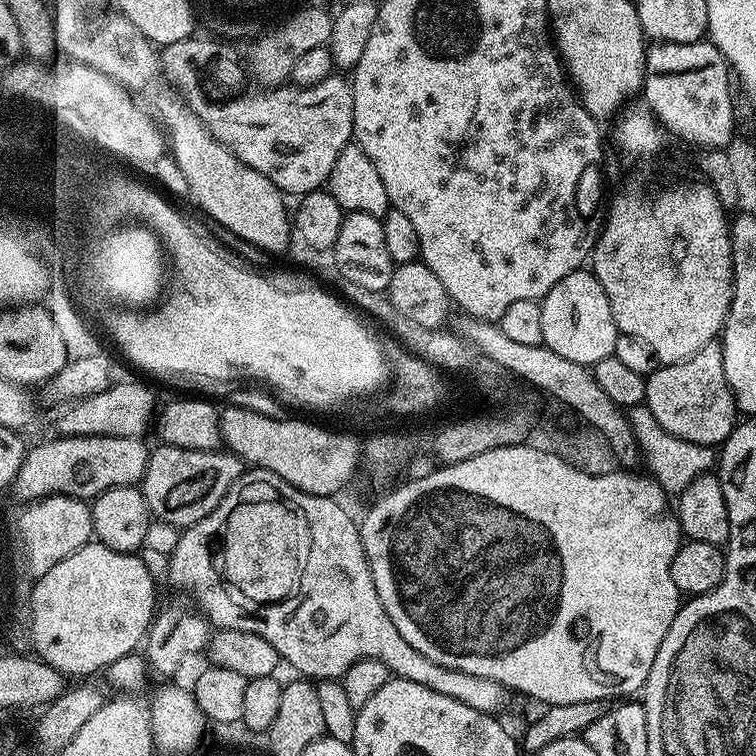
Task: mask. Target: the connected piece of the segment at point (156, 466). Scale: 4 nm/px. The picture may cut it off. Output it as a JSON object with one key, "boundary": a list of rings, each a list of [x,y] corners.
{"boundary":[[[161,443],[159,447],[153,447],[148,453],[142,491],[149,513],[157,521],[168,523],[177,530],[189,528],[191,524],[206,518],[206,514],[210,514],[210,510],[222,502],[230,486],[234,486],[234,482],[246,470],[244,461],[227,450],[203,452],[166,443]]]}

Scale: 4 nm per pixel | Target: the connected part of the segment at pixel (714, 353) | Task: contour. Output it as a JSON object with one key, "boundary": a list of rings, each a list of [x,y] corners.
{"boundary":[[[713,342],[702,346],[698,354],[677,364],[657,367],[647,377],[648,385],[644,404],[658,418],[658,426],[686,442],[723,445],[738,423],[738,409],[734,394],[726,382],[726,370],[722,366],[722,346]]]}

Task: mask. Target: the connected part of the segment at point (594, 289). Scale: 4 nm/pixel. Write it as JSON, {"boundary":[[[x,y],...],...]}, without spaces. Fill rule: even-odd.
{"boundary":[[[590,270],[566,274],[554,290],[550,290],[540,301],[542,310],[542,338],[544,345],[570,362],[585,366],[597,364],[602,358],[612,355],[618,335],[614,314],[610,310],[610,298],[602,290],[602,282]]]}

